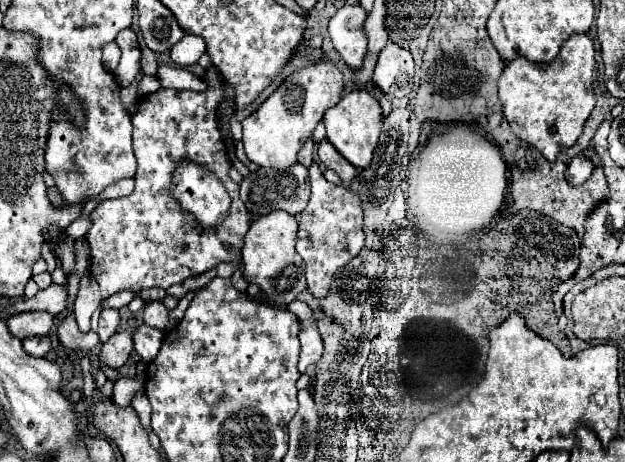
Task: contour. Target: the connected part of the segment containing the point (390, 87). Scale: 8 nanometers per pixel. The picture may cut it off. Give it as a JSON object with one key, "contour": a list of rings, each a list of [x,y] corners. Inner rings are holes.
{"contour":[[[388,42],[378,56],[374,68],[374,84],[392,98],[406,96],[402,92],[412,90],[414,84],[414,60],[410,50]]]}

